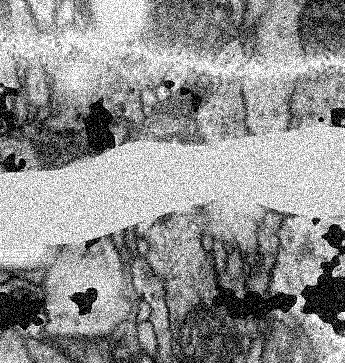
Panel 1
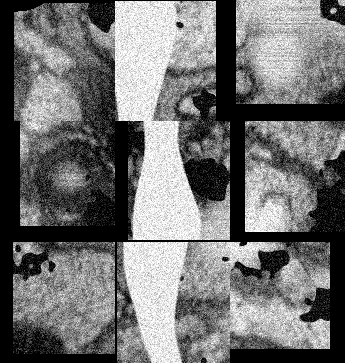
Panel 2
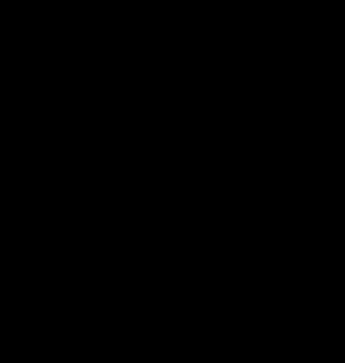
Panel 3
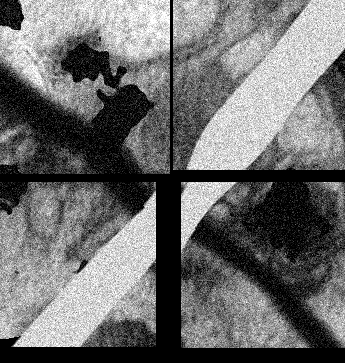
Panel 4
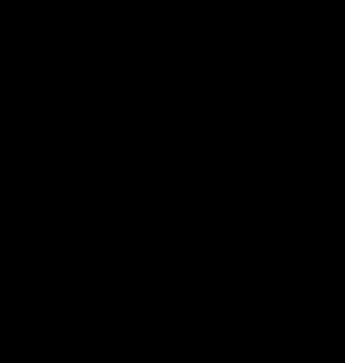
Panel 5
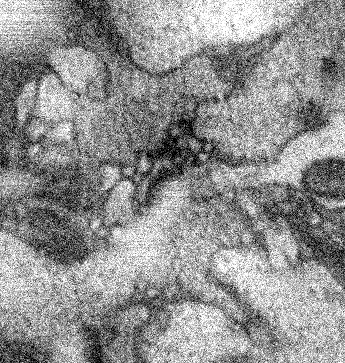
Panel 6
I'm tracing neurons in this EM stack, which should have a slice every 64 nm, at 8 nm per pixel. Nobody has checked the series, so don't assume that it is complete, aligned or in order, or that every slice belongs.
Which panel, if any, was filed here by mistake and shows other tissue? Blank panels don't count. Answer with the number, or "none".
1

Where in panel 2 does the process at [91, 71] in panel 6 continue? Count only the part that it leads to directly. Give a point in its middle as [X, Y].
[26, 40]

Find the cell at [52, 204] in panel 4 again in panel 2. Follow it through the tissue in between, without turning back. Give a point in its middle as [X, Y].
[293, 282]

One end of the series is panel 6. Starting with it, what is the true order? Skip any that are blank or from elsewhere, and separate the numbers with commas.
6, 4, 2

